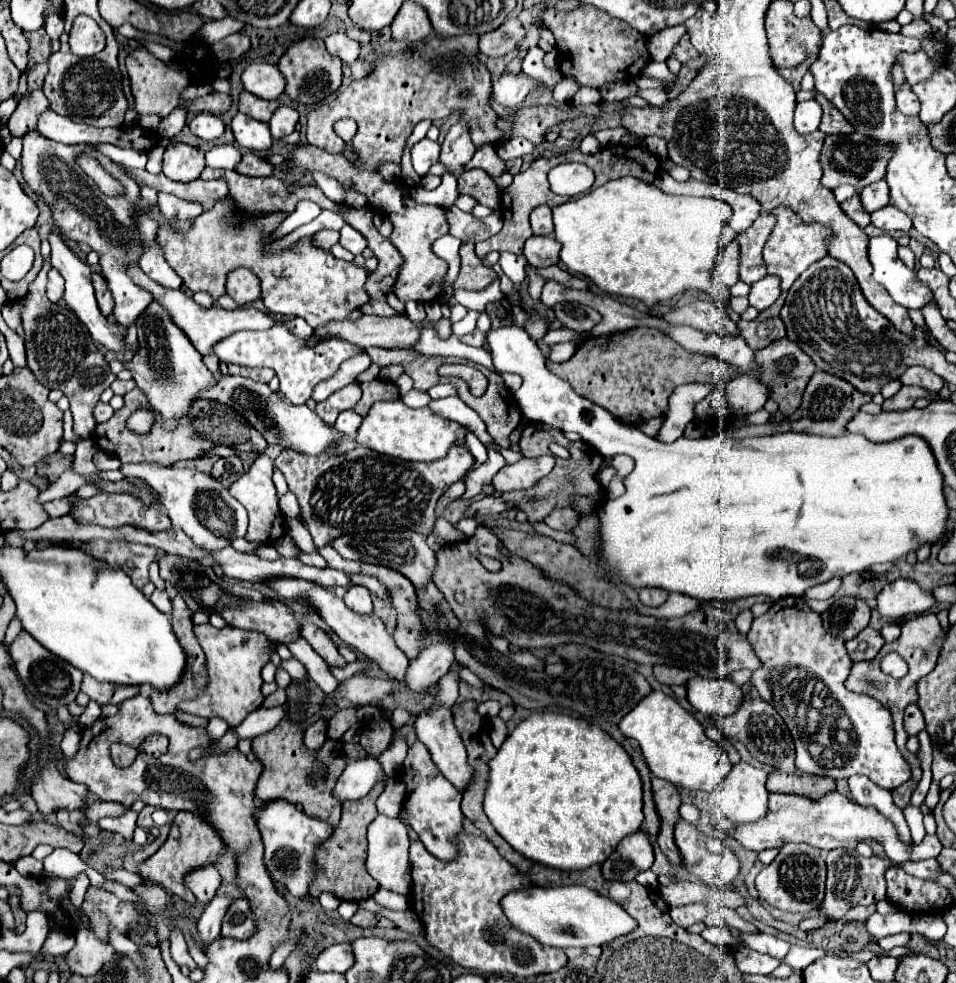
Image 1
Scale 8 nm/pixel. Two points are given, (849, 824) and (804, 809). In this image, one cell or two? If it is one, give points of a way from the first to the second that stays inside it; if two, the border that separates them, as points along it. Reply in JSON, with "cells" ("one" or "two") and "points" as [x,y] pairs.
{"cells":"one","points":[[826,827]]}

